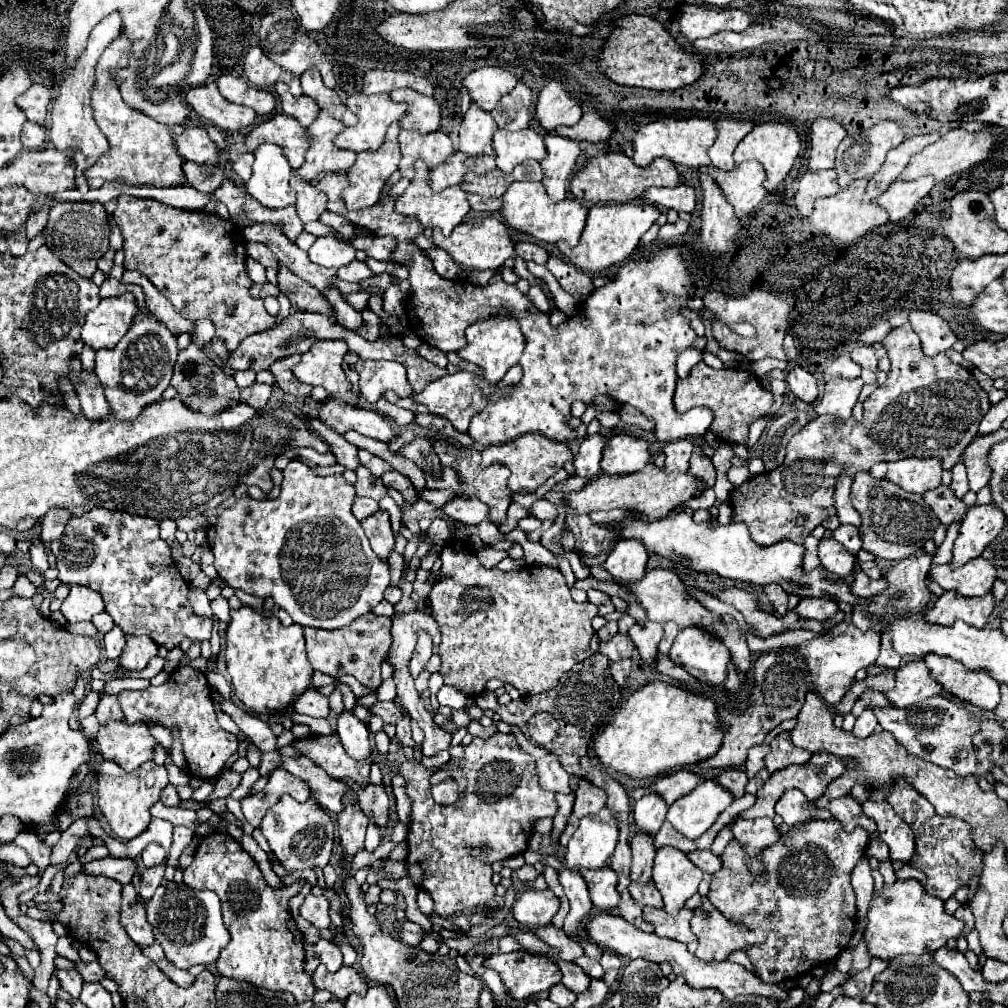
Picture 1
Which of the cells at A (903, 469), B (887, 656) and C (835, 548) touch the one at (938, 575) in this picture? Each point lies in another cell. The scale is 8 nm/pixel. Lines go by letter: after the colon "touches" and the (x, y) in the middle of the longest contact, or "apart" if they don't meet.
A: apart
B: apart
C: apart

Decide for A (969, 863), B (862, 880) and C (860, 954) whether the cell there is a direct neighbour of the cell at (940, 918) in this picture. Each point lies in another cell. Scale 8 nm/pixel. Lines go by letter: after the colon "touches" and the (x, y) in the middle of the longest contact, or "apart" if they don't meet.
A: touches (932, 894)
B: touches (869, 904)
C: touches (867, 946)

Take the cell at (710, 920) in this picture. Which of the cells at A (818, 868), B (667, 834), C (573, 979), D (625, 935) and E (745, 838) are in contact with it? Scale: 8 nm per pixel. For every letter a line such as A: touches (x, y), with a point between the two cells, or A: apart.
A: touches (740, 922)
B: apart
C: apart
D: touches (708, 961)
E: apart

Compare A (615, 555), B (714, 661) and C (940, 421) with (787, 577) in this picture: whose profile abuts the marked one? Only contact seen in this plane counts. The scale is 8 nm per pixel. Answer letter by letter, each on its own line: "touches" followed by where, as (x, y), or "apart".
A: touches (638, 541)
B: apart
C: touches (762, 544)

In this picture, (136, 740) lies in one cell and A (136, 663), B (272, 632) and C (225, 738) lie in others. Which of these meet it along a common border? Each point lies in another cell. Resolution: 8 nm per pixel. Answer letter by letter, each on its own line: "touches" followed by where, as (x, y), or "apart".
A: apart
B: apart
C: touches (134, 722)

